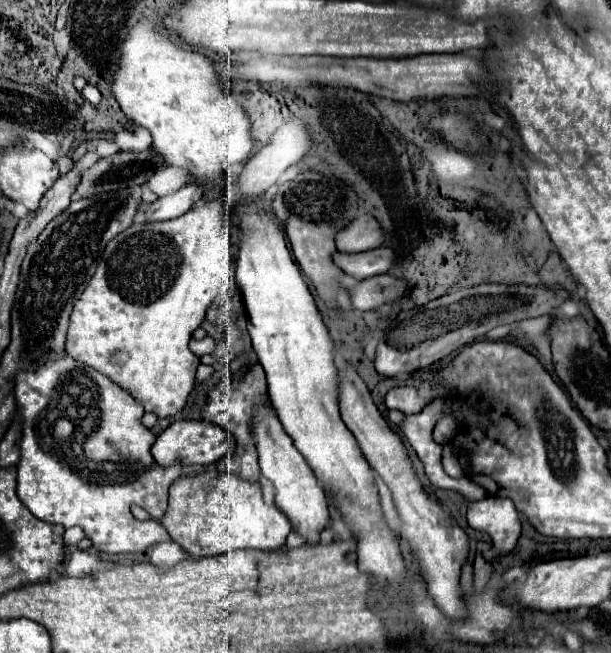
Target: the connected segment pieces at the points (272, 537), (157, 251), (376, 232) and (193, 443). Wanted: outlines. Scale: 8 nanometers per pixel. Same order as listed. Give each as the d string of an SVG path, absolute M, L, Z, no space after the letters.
M206 469L198 475L182 475L170 487L168 511L160 519L170 539L178 543L188 557L214 557L236 549L276 551L286 543L292 531L290 521L274 505L268 507L258 485L230 473Z
M302 119L286 121L270 137L268 145L258 149L244 163L238 181L230 183L222 197L204 201L202 207L194 207L182 217L170 221L148 221L142 225L132 223L126 231L118 233L106 245L92 281L72 309L66 339L68 355L104 373L126 393L130 393L144 407L146 413L154 413L158 419L180 413L194 389L194 375L196 367L200 365L200 359L188 349L188 343L192 339L192 333L204 321L206 309L218 295L220 285L226 281L226 277L234 277L230 235L230 217L234 211L234 203L240 199L254 201L262 193L266 193L288 167L296 165L310 151L310 145L312 137L308 133L308 125Z
M362 215L354 219L344 231L340 231L340 235L336 235L336 247L342 253L362 253L384 243L384 229L372 215Z
M174 421L166 431L162 431L156 437L152 445L152 457L160 467L168 467L174 463L208 467L232 451L234 451L234 439L230 439L228 433L222 431L220 427L204 421Z

